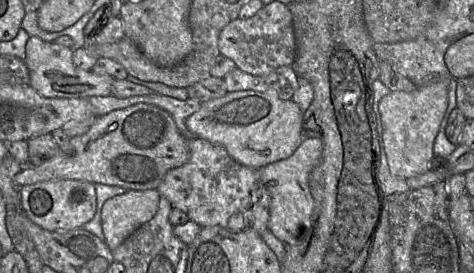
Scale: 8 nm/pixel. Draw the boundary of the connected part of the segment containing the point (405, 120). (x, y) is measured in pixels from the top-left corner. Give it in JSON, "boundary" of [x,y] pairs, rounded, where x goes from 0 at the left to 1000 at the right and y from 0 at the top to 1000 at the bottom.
{"boundary":[[[920,293],[867,337],[823,333],[802,370],[806,516],[829,645],[859,659],[909,623],[914,535],[945,388],[947,293]]]}

